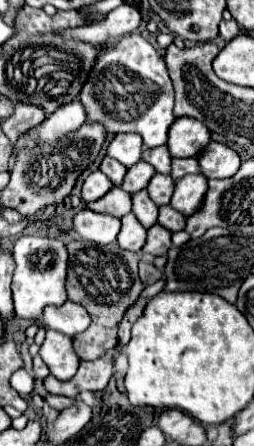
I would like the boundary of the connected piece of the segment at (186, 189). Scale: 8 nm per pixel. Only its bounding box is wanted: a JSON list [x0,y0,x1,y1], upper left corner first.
[171,174,207,216]

